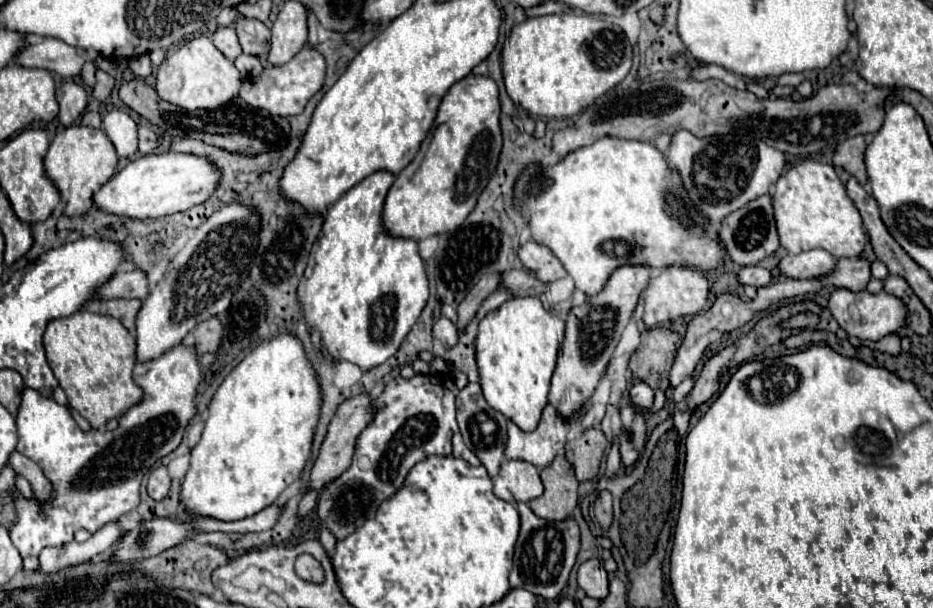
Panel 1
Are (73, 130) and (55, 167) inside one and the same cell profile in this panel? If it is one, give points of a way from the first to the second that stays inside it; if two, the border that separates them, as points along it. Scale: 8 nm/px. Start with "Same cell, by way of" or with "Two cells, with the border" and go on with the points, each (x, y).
Same cell, by way of (60, 149)

